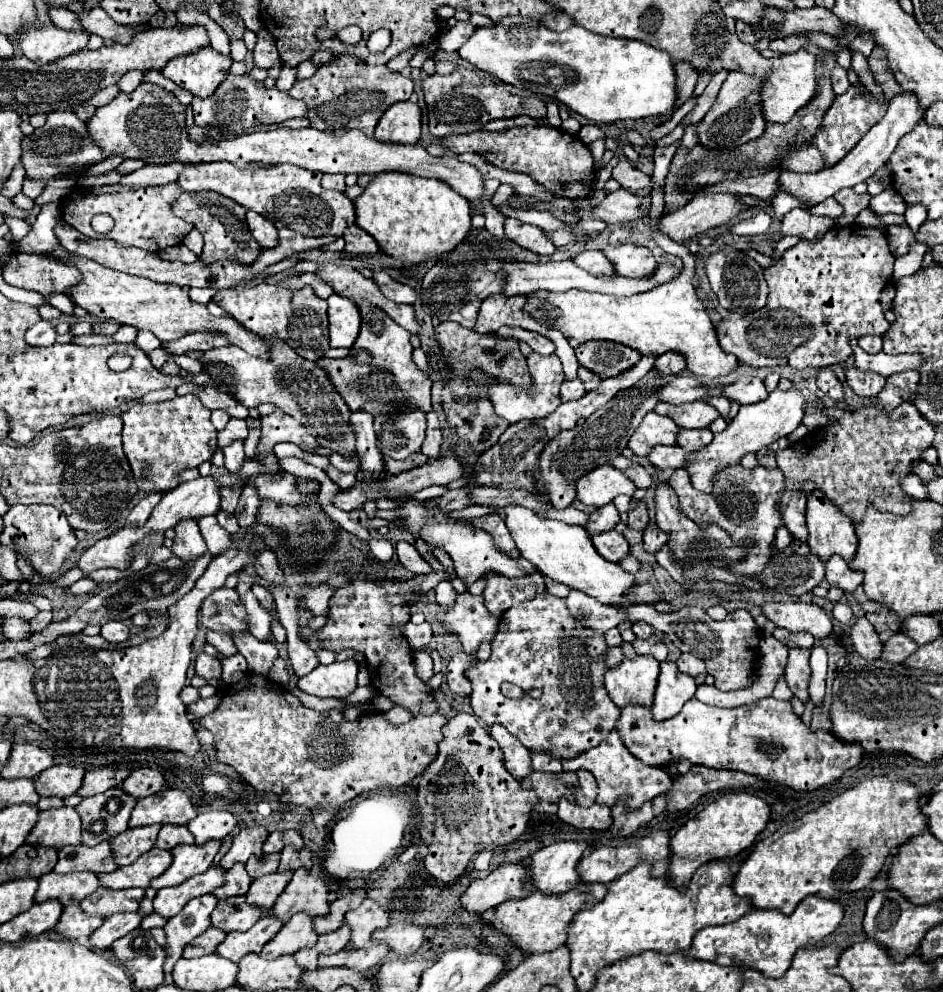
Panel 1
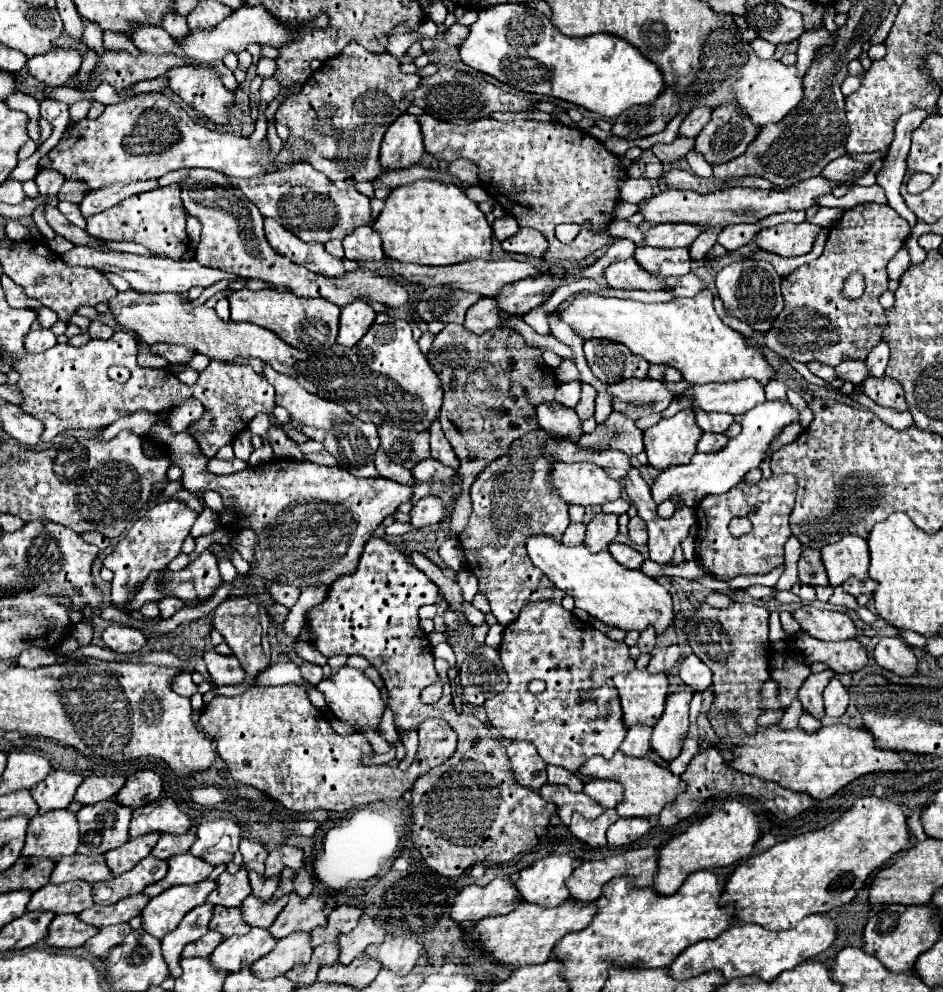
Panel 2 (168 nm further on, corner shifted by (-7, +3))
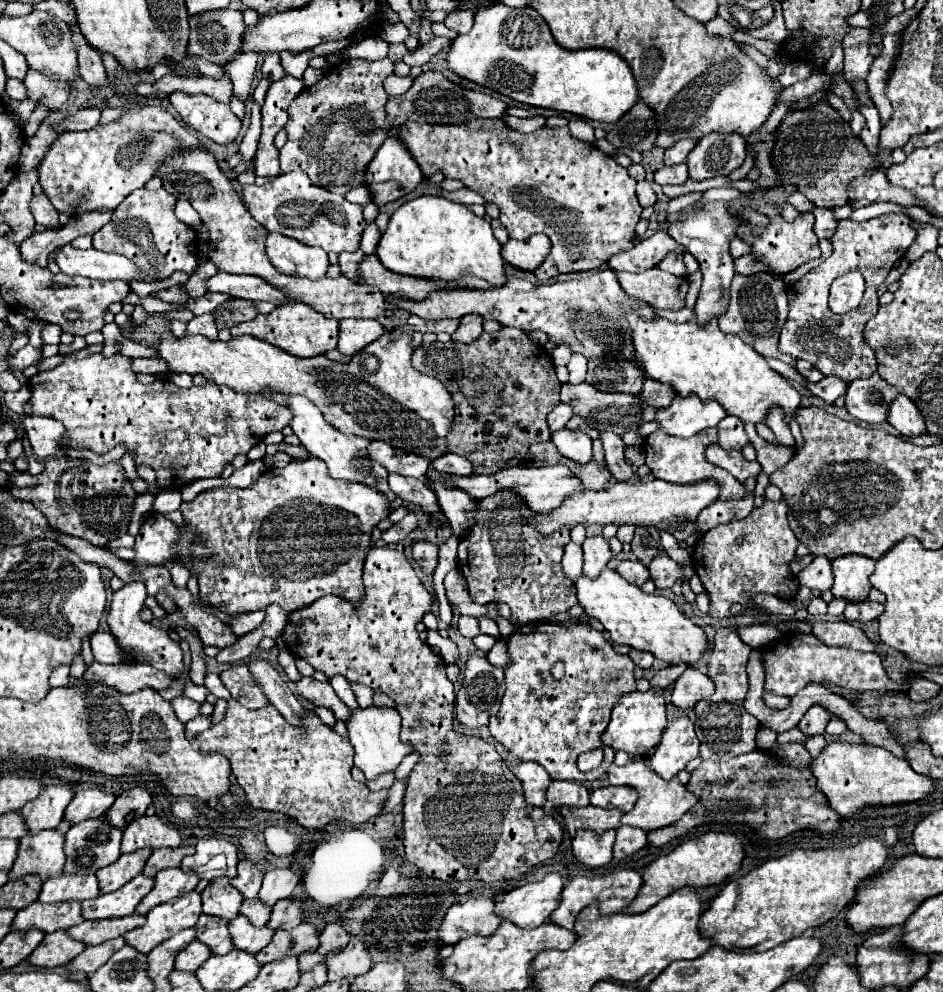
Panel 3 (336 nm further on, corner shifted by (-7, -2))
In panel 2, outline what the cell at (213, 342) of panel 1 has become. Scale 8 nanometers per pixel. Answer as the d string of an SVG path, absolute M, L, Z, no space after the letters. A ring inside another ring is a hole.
M158 344L156 354L162 356L162 358L166 358L172 364L180 364L186 358L192 356L192 350L184 350L182 346L176 346L176 344Z

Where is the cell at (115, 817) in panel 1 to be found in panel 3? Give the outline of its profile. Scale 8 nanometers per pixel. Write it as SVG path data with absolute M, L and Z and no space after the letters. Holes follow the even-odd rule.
M104 817L76 823L66 833L64 873L96 873L120 857L122 829L112 827Z

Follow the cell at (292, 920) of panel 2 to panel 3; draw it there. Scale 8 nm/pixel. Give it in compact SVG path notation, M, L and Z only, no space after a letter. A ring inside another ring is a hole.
M300 923L294 929L278 929L274 939L256 953L258 963L266 965L270 961L282 959L286 955L300 955L302 951L314 951L318 947L318 929L310 923Z

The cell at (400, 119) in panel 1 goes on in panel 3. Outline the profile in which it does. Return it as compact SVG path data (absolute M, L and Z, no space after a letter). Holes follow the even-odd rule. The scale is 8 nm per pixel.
M398 135L384 141L366 169L366 187L378 205L410 193L420 181L422 171Z

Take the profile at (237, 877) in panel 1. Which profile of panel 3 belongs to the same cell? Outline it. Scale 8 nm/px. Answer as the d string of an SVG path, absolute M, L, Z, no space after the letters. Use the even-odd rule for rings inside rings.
M228 877L212 879L210 885L202 891L202 911L226 921L232 921L238 915L242 901L244 897L228 883Z

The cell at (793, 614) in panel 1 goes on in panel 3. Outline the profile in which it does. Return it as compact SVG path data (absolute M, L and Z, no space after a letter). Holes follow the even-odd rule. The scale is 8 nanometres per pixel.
M814 621L810 625L812 635L818 637L824 645L850 647L856 651L874 651L874 645L872 641L868 641L864 631L848 621Z

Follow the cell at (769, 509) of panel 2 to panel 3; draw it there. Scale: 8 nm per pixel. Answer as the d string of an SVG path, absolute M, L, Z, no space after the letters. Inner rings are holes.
M784 497L780 501L764 499L764 503L754 507L746 519L716 525L698 539L692 549L692 565L710 595L712 617L724 619L730 615L732 603L740 603L746 611L760 615L760 621L766 621L766 617L762 617L764 613L750 603L754 593L772 593L782 601L792 601L796 597L798 581L786 565L796 557L798 539L788 527L786 513L788 507ZM740 535L744 535L744 543L736 545L736 537Z

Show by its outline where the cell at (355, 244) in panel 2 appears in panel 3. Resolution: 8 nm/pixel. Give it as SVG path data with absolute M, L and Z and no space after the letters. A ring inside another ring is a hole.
M358 249L358 251L354 251L354 253L348 253L348 251L344 251L344 253L340 253L340 271L342 271L342 275L344 277L348 277L348 279L358 279L358 267L360 267L360 263L362 263L362 259L366 259L368 255L362 251L362 249Z

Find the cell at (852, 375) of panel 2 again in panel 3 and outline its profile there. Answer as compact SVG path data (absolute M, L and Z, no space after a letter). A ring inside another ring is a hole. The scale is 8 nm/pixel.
M834 375L824 377L820 383L808 383L808 389L826 403L834 403L838 397L842 397L846 393L846 387L848 383L844 379L836 379Z

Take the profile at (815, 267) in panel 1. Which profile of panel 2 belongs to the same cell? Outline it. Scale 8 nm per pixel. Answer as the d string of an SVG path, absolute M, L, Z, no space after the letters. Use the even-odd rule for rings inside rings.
M860 204L852 210L846 210L842 220L838 220L832 226L832 234L828 236L824 254L814 262L800 266L798 270L794 270L782 280L782 294L786 306L776 318L772 330L764 334L764 344L776 354L780 354L782 358L794 358L796 362L804 362L804 364L816 360L828 366L836 366L844 360L864 360L868 352L876 344L880 344L880 334L886 324L884 308L878 302L880 294L888 290L886 264L904 246L908 234L910 234L910 224L902 216L898 216L898 212L892 210L888 204L886 206ZM852 272L860 272L866 278L866 290L858 300L842 298L842 284Z

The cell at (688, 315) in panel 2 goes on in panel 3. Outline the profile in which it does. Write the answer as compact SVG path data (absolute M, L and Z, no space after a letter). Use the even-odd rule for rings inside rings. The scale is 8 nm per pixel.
M634 313L622 315L622 317L624 317L624 321L628 323L628 327L632 331L634 357L642 363L648 377L674 385L674 389L680 395L696 393L704 401L714 399L728 411L728 415L736 415L742 421L750 421L750 423L764 421L764 417L766 417L766 413L768 413L768 409L772 405L780 405L784 409L786 421L790 421L790 415L800 407L800 393L786 381L786 377L776 373L774 369L770 369L766 365L764 357L758 355L752 347L748 347L748 343L744 343L738 335L722 333L718 329L716 319L710 319L708 323L700 325L696 321L696 315L692 315L692 319L686 321L686 323L672 323L672 321L660 319L660 317L644 319L644 317L634 315Z

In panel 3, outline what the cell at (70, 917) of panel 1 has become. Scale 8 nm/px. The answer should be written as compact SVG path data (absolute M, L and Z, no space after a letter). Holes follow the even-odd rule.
M54 931L44 935L42 943L34 949L34 953L28 959L32 965L38 967L58 967L72 961L84 949L86 945L76 943L76 939L68 935L68 931Z

